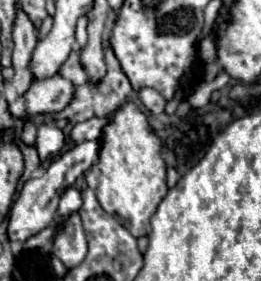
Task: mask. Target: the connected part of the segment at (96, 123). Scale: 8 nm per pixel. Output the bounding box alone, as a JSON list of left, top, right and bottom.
[70,117,108,143]

